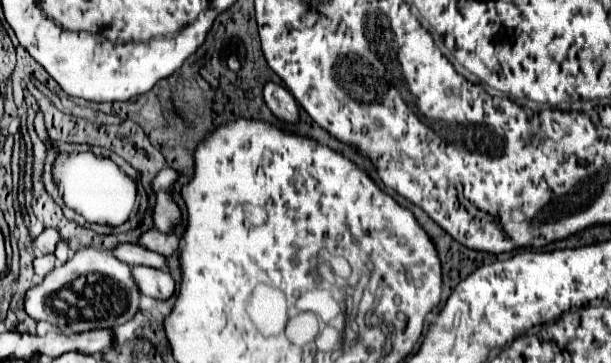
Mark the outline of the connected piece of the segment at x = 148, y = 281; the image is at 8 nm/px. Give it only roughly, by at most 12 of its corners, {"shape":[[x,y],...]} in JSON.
{"shape":[[132,267],[142,291],[152,299],[170,299],[176,283],[170,273]]}

